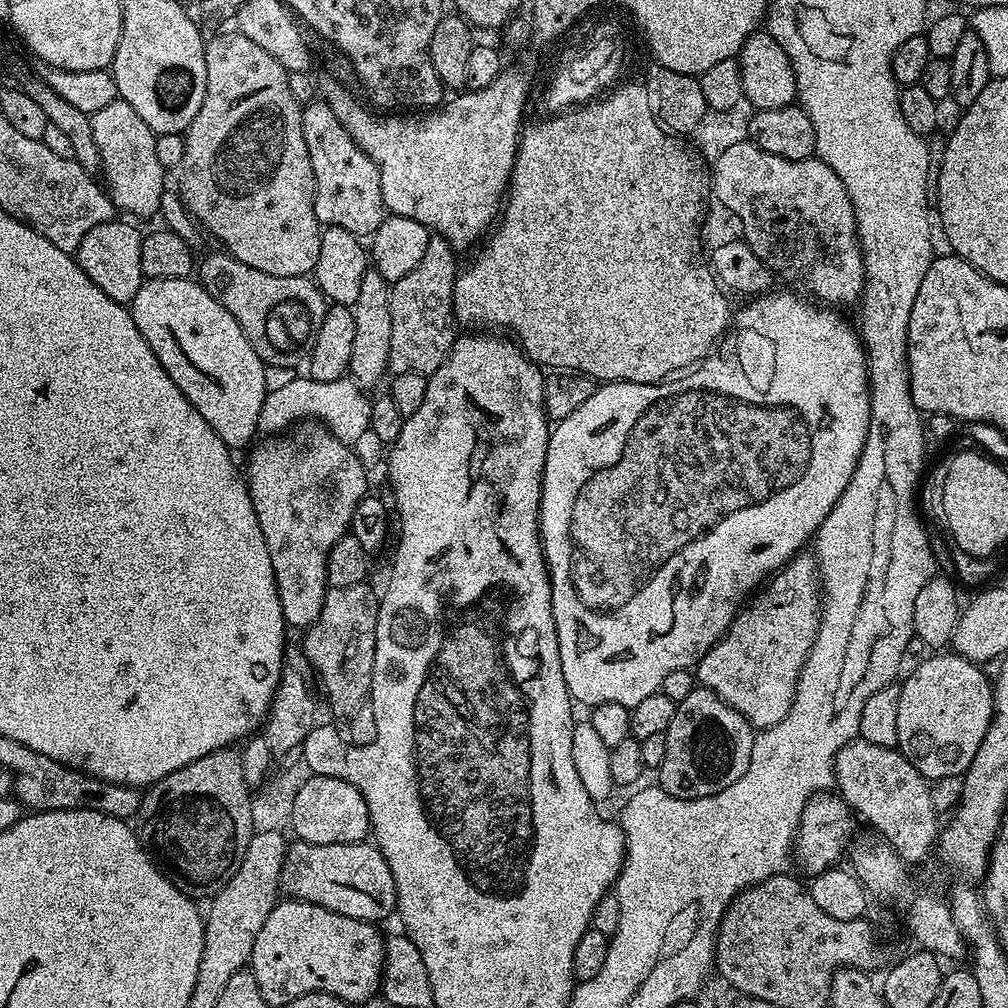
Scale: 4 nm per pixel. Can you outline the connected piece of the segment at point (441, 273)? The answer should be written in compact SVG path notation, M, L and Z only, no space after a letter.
M435 234L429 235L426 242L426 255L422 262L406 274L406 278L398 278L391 285L390 294L390 358L388 359L388 372L392 376L398 374L422 374L429 377L438 366L447 358L452 349L452 343L458 339L458 321L452 310L452 283L456 280L458 263L457 251L449 240Z

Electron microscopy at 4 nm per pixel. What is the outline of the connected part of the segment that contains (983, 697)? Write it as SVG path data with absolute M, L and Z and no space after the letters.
M944 650L929 656L932 657L922 661L908 677L905 675L900 684L896 748L929 782L937 782L951 776L963 777L970 762L974 762L974 754L978 754L978 746L982 746L982 738L986 738L986 730L992 721L994 684L981 665L957 656L955 651Z

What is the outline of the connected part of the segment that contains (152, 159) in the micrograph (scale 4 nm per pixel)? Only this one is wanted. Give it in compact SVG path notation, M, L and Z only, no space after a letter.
M119 98L110 102L110 106L103 110L91 113L89 122L101 156L100 168L105 180L103 183L113 205L119 211L121 208L122 211L129 212L128 216L132 218L155 217L159 213L162 194L166 190L166 170L162 162L158 162L158 154L154 151L156 133L150 130L150 126L146 126L146 122L142 122L134 106Z

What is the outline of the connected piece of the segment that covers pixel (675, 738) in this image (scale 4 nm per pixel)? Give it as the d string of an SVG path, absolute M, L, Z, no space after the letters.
M695 687L676 705L674 722L670 722L666 738L666 758L658 769L659 787L683 800L706 798L734 786L746 766L750 766L750 750L754 750L756 732L742 714L738 714L718 694L708 688Z

